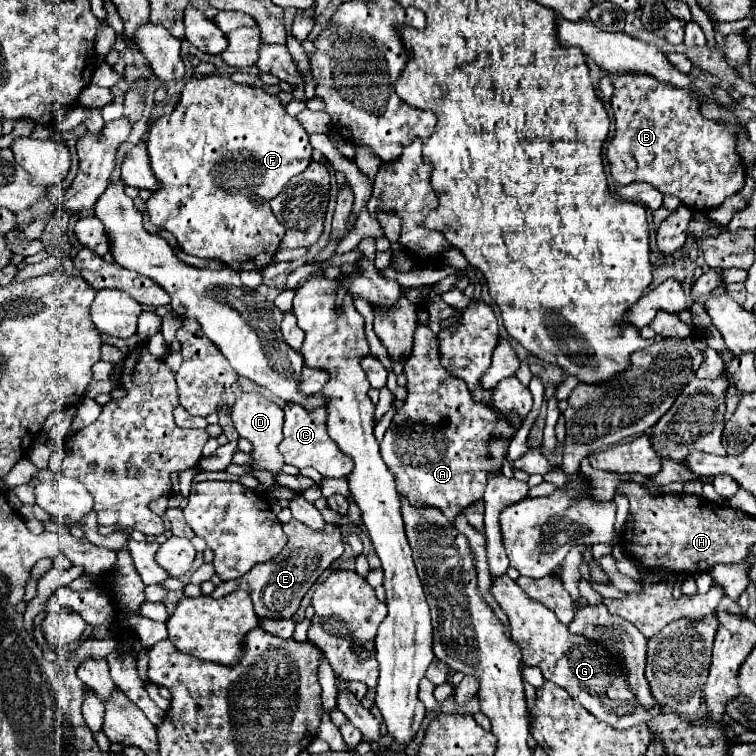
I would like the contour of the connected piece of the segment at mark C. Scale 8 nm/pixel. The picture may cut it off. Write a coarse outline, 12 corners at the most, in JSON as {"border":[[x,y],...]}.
{"border":[[284,406],[280,454],[346,478],[354,462],[326,432],[326,410]]}

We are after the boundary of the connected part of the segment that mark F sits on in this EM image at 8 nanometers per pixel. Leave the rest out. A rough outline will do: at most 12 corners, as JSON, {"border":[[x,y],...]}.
{"border":[[192,76],[146,150],[150,222],[262,270],[312,160],[278,96]]}

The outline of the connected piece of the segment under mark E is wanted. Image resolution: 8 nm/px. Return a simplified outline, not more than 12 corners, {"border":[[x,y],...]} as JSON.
{"border":[[284,524],[276,558],[222,582],[258,618],[292,618],[308,588],[342,556],[342,528]]}

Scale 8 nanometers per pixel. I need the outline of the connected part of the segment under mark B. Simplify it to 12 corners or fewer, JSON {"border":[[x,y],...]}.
{"border":[[612,76],[616,184],[706,212],[746,168],[734,134],[654,76]]}

